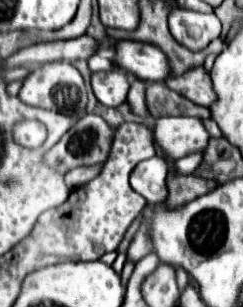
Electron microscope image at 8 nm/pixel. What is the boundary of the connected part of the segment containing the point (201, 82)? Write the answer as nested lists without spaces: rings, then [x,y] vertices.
[[[194,66],[186,70],[182,76],[166,80],[166,86],[200,106],[210,106],[216,100],[210,76],[204,66]]]

